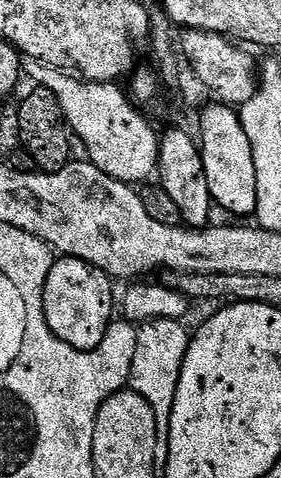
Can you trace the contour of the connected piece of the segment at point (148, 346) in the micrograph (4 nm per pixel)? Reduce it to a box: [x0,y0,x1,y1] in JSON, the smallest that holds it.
[130,318,190,413]

